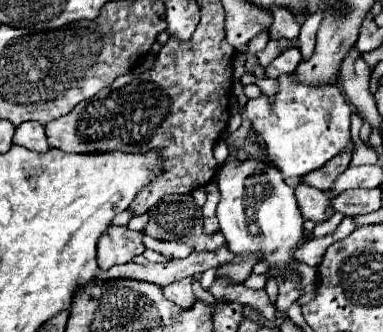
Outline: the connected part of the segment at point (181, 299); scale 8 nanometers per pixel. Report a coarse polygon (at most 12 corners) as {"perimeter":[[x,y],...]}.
{"perimeter":[[190,279],[162,287],[166,299],[182,309],[196,301]]}

